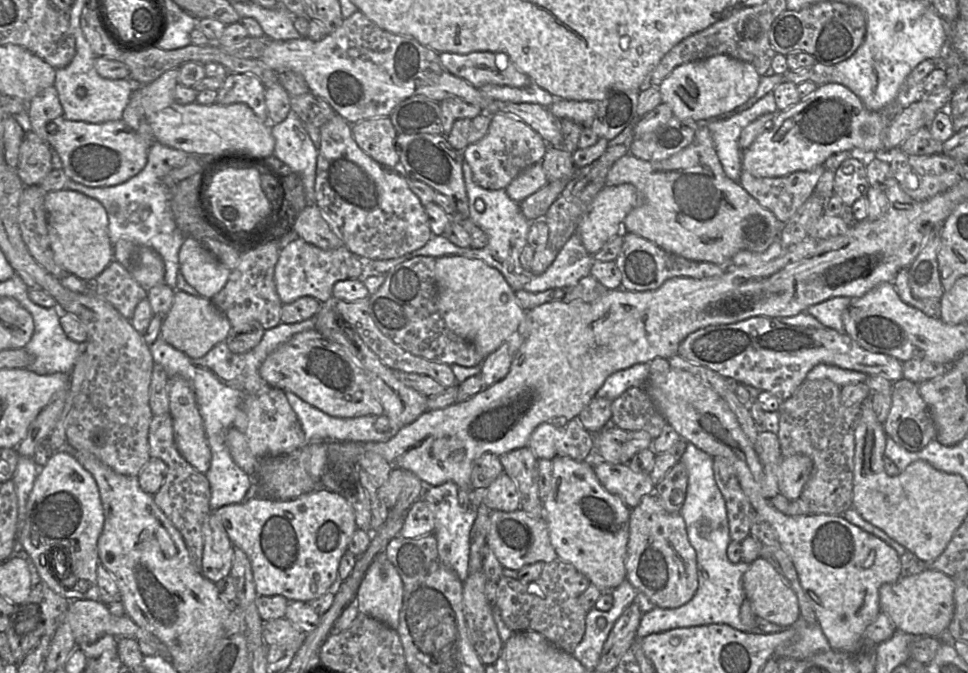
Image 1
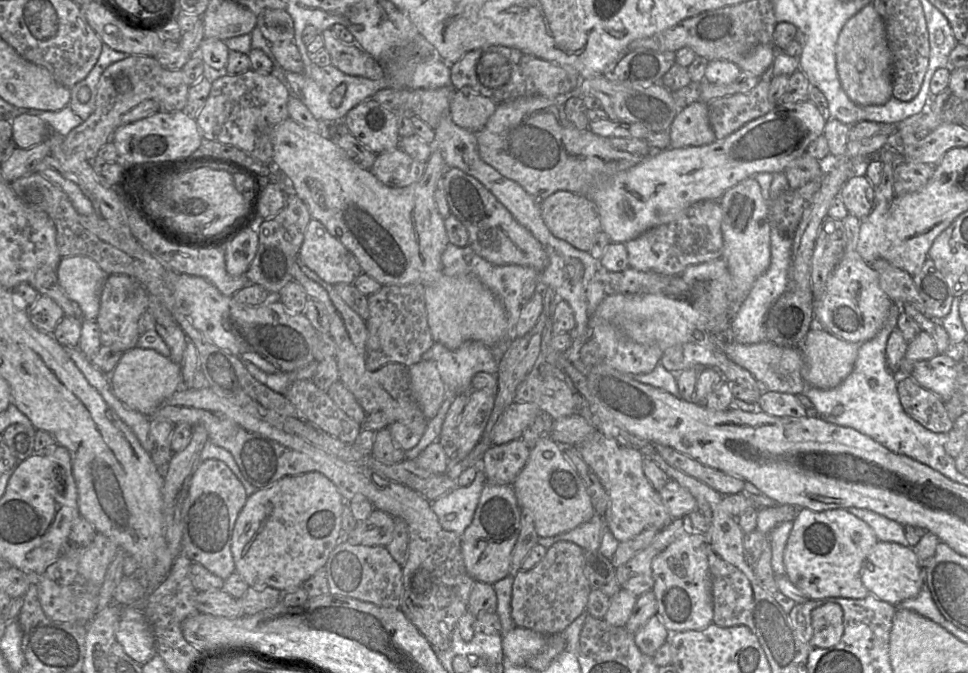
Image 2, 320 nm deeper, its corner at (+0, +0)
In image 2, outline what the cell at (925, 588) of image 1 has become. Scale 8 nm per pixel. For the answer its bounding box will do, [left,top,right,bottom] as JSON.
[860,541,925,606]

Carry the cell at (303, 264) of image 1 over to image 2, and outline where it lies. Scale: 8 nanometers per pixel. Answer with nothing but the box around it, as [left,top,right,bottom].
[299,219,363,286]

